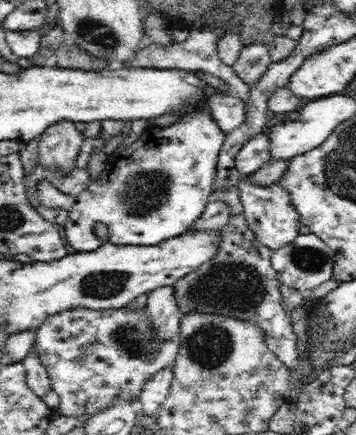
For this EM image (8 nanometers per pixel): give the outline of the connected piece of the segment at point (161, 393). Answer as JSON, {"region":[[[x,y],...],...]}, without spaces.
{"region":[[[169,368],[147,381],[137,399],[139,410],[146,415],[156,415],[157,409],[167,399],[171,380],[173,380],[173,369]]]}

